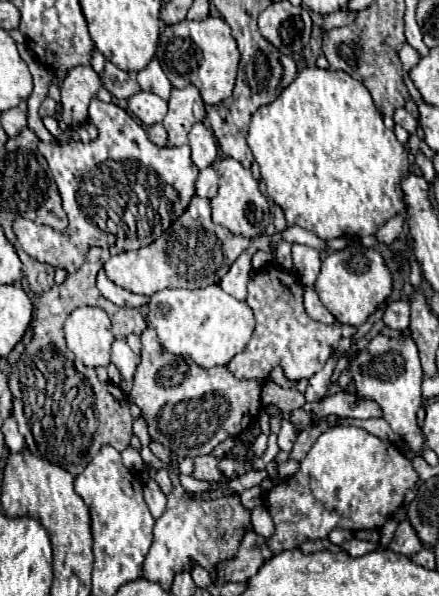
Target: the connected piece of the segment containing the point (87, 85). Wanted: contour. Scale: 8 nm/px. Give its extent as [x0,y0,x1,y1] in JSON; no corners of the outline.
[61,67,101,125]

